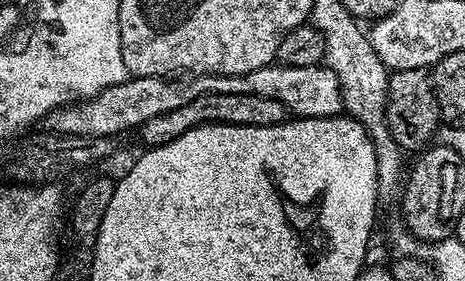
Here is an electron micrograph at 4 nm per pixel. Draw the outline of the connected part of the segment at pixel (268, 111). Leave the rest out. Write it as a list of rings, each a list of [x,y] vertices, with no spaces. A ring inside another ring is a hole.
[[[206,93],[197,95],[190,103],[184,103],[174,111],[165,111],[165,115],[156,115],[149,119],[149,123],[139,126],[137,136],[144,141],[144,146],[164,145],[177,135],[185,135],[185,131],[193,131],[202,125],[279,125],[288,120],[287,108],[277,99],[265,99],[261,95],[249,95],[248,93]]]

